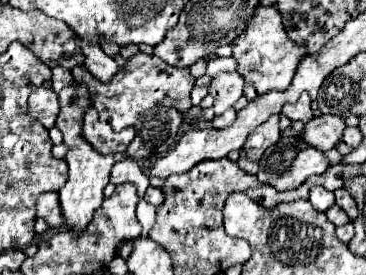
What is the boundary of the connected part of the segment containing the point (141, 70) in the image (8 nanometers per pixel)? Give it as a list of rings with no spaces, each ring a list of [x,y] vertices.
[[[139,52],[133,58],[125,62],[123,68],[111,78],[109,83],[96,80],[90,74],[87,75],[85,66],[75,66],[71,70],[73,76],[79,76],[78,81],[87,84],[93,100],[93,107],[97,110],[99,118],[109,122],[115,130],[123,130],[127,126],[133,126],[137,118],[153,106],[175,106],[179,112],[189,112],[191,110],[191,90],[195,86],[195,76],[189,74],[189,68],[175,68],[175,66],[165,66],[163,60],[155,58],[153,54]]]

